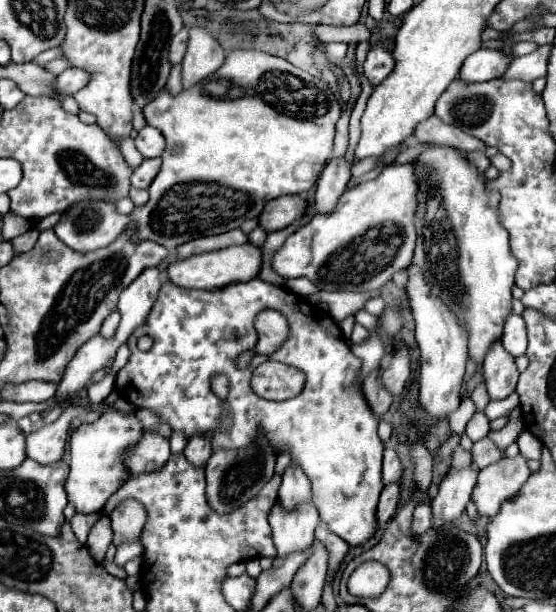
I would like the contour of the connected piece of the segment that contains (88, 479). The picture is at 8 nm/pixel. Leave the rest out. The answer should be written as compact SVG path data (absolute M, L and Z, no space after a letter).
M119 413L101 415L89 425L81 425L69 437L69 477L65 483L69 503L77 513L97 513L107 503L107 499L131 477L129 469L123 465L125 455L139 443L143 435L137 417L125 417Z

